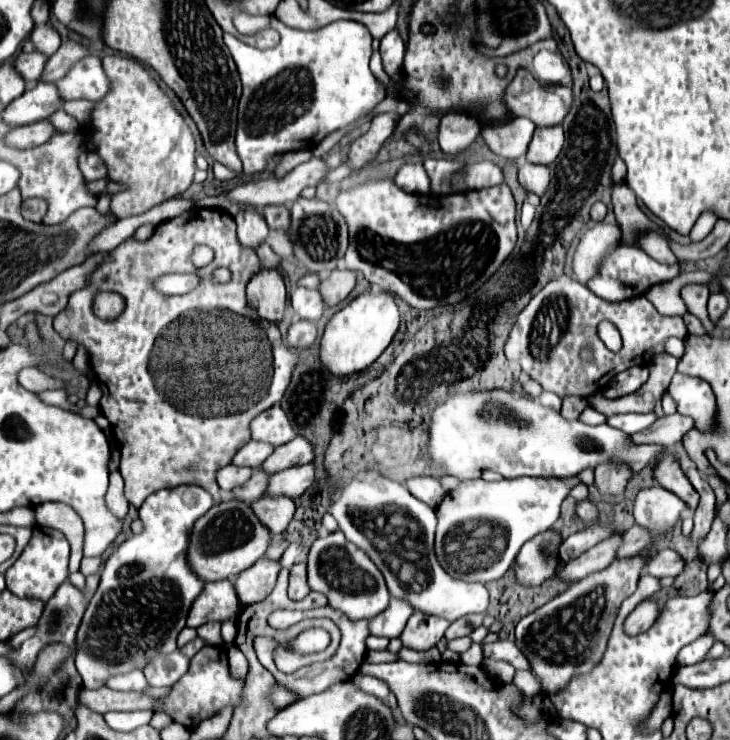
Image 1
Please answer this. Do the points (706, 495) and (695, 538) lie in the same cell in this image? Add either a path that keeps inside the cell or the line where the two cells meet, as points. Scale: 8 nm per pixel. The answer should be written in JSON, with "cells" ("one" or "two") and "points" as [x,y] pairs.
{"cells":"one","points":[[703,530]]}

